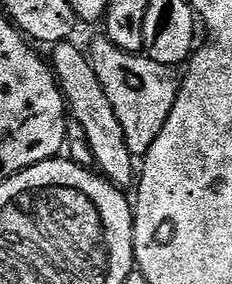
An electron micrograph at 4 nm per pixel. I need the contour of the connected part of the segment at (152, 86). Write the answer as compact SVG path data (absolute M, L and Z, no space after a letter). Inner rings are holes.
M107 40L100 41L95 43L90 49L88 48L88 58L93 64L95 74L99 78L99 83L103 86L103 91L107 94L107 99L114 108L115 116L123 126L123 133L126 136L126 142L130 148L130 152L134 156L140 156L140 154L145 153L148 155L154 149L152 146L156 144L157 137L164 130L166 133L167 127L174 117L172 114L173 109L177 106L177 86L179 90L178 75L176 78L173 75L176 73L170 67L164 66L163 64L155 64L155 60L145 57L144 53L128 54L119 48L115 48L115 44L111 44Z

